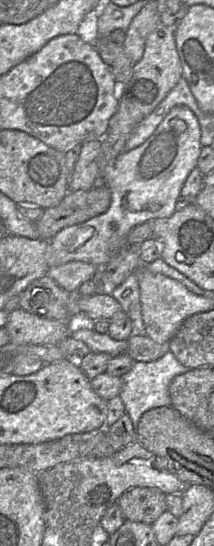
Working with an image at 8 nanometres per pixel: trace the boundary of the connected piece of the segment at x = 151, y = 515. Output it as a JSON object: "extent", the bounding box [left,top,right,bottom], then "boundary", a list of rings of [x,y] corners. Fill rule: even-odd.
{"extent":[117,487,167,525],"boundary":[[[135,487],[117,501],[126,521],[152,525],[167,510],[166,494],[157,488]]]}

